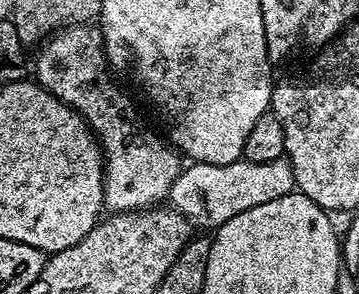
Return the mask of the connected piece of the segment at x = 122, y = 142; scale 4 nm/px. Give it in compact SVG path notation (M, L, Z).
M94 26L63 28L49 37L37 52L38 57L32 60L37 83L82 115L102 149L105 211L110 214L140 212L161 205L169 197L172 182L176 182L182 172L183 157L163 137L162 141L152 129L146 128L128 93L113 92L102 85L108 65L101 31Z

